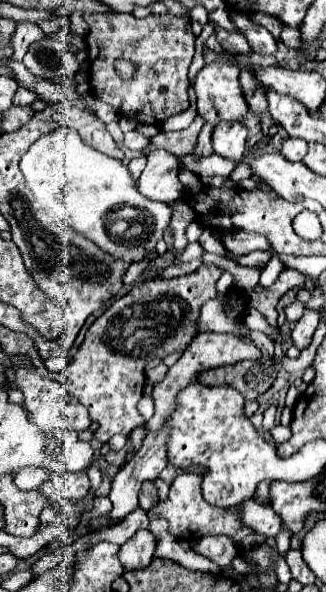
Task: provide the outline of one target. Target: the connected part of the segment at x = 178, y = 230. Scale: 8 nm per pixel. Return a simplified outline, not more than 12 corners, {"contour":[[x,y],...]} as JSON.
{"contour":[[182,197],[174,203],[170,227],[175,256],[188,245],[185,229],[196,213]]}

